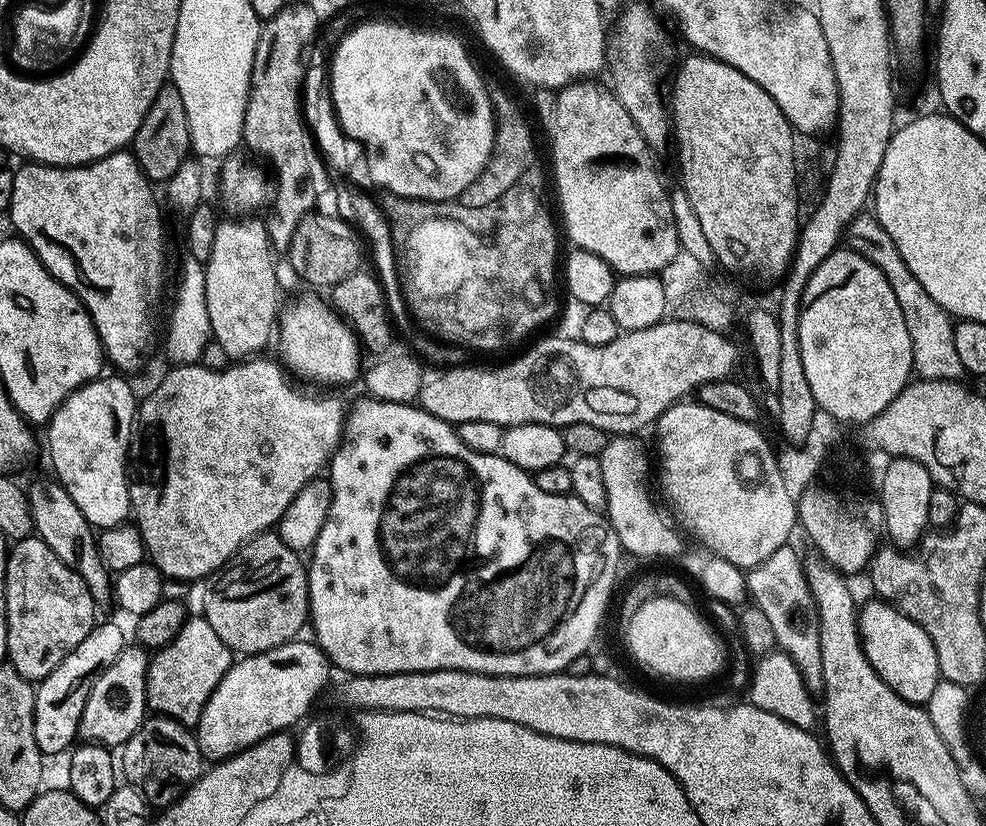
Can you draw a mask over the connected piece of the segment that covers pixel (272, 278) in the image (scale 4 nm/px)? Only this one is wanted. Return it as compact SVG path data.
M254 216L221 219L217 223L213 249L204 264L204 297L210 317L211 337L232 360L244 360L261 353L258 351L267 344L271 334L273 337L273 328L280 312L275 255L269 242L267 225L263 219L250 217Z

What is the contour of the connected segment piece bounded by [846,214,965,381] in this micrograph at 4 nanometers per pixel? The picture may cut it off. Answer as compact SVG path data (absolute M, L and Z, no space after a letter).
M861 214L852 221L846 236L847 247L859 256L864 256L874 266L882 270L882 274L890 282L894 294L898 298L898 306L902 306L902 318L906 318L906 331L910 334L912 347L912 366L917 377L925 380L959 381L965 375L962 358L958 358L958 350L954 350L954 320L948 311L930 294L926 294L926 286L914 278L910 266L902 262L902 254L898 254L898 246L886 234L886 230L876 220L875 215Z

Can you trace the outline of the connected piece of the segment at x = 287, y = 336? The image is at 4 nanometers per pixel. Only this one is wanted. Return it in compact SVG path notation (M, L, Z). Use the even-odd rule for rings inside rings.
M300 300L279 317L278 338L280 334L283 363L293 373L296 371L298 375L317 380L320 384L348 384L356 375L356 379L361 375L362 345L344 318L325 301L324 304L320 300Z

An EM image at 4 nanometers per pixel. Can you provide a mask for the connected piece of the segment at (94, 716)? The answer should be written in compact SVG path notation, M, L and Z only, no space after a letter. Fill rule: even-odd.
M124 647L122 654L118 654L118 658L114 658L110 667L94 682L94 686L90 690L90 698L86 698L86 710L82 710L80 719L78 736L81 741L90 744L103 744L109 750L116 750L126 743L144 723L146 719L146 674L150 656L143 647L135 647Z

